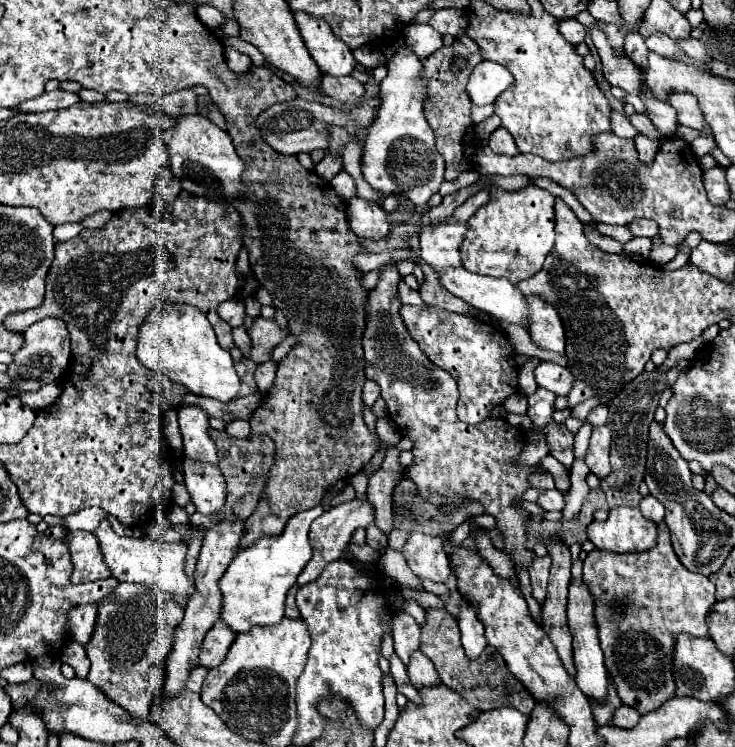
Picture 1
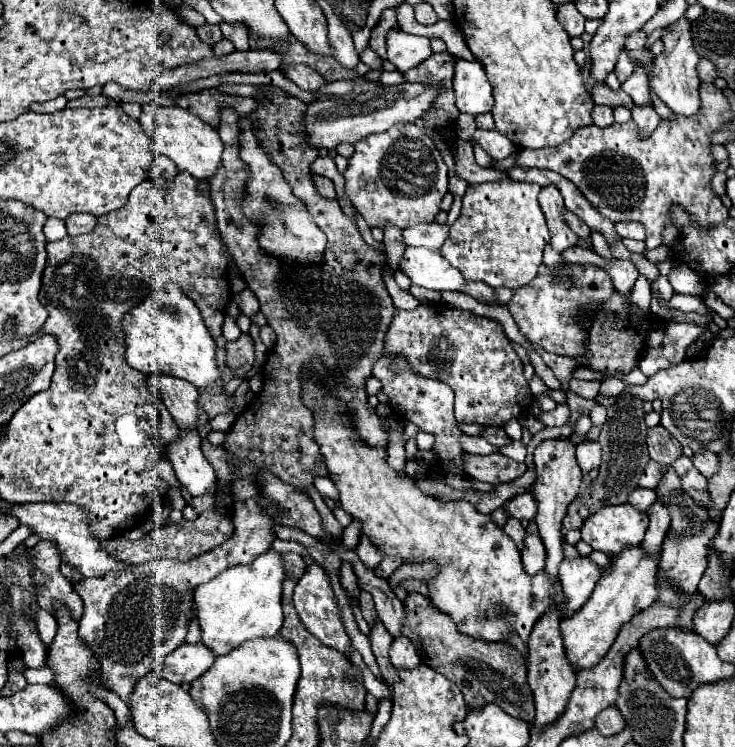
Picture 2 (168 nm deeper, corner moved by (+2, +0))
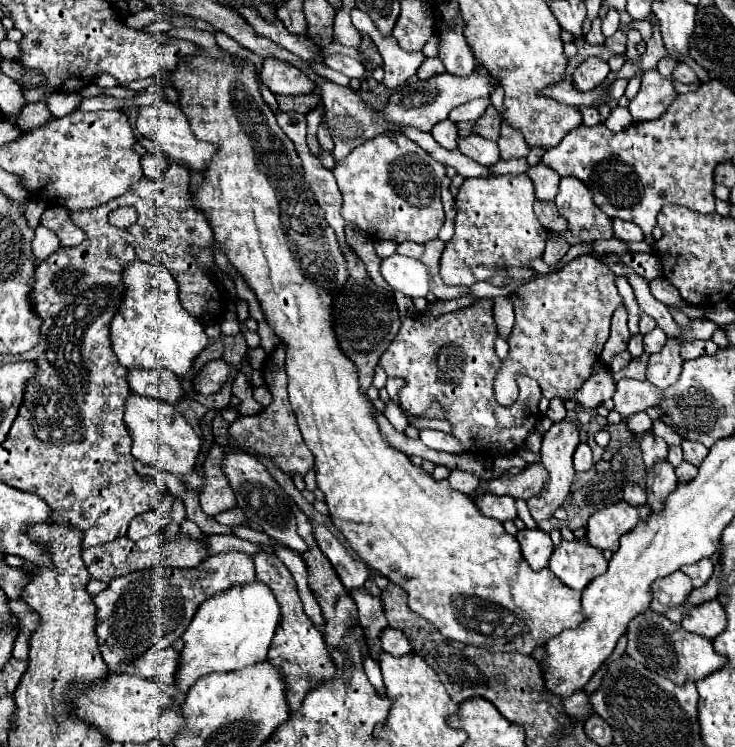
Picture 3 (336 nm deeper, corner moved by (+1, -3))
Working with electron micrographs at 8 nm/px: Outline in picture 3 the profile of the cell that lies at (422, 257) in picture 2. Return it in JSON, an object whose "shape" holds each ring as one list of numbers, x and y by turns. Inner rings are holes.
{"shape":[[395,253,381,261,381,275,393,291,401,291,411,299,429,293,429,269,419,259]]}

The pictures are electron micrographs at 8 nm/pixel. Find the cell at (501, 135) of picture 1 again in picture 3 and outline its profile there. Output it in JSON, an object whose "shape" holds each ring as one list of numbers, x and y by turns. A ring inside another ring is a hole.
{"shape":[[479,135,469,137,457,137,457,149,467,155,469,159,475,159,483,165,495,165,499,161,499,147,495,141,483,139]]}

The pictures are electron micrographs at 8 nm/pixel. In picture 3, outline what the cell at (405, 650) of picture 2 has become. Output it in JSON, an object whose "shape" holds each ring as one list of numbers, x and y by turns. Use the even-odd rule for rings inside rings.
{"shape":[[387,627,387,631,383,631,383,635,381,635,381,647,383,647,385,653,391,653,391,655,395,655,395,657,407,655,407,653,411,651,407,637,405,637,401,631,389,629,389,627]]}

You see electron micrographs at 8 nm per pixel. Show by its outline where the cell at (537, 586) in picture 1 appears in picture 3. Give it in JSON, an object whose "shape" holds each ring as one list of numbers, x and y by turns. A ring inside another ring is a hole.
{"shape":[[523,529,517,533,517,541,521,543,523,557,533,571,547,567,549,557,555,549,549,533,541,531,541,529]]}

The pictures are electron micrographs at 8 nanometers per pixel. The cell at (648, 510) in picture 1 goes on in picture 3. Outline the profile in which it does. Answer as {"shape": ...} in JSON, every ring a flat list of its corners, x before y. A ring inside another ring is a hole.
{"shape":[[625,483,623,485,623,499,631,505,645,505,647,499,645,499,645,491,635,485,635,483]]}

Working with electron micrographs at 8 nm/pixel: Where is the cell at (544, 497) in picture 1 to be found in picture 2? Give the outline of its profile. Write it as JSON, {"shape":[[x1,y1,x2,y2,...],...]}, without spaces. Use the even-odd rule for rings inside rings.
{"shape":[[520,494,520,496,516,496,516,498,512,498,512,500,508,500,506,504,504,504,504,508,508,510,508,514,512,516,512,518,518,518,518,520,532,520,534,516,536,516,536,512,538,512,538,504,536,504,536,500,534,500,534,496,532,494]]}

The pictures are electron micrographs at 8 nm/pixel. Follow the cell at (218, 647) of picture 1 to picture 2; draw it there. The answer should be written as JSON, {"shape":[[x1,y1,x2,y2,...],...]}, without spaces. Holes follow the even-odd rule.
{"shape":[[202,642,182,644,166,660,162,660,162,678,176,684,192,682,202,676,214,664,214,660,214,652,210,652,210,648,206,648]]}

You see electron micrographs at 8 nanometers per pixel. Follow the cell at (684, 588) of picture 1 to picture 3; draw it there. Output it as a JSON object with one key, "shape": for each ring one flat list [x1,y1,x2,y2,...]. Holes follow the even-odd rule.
{"shape":[[657,461,651,469,647,469,647,503,651,503,653,511,659,511,663,507,663,499,667,493,671,493,677,485,675,469,669,461]]}

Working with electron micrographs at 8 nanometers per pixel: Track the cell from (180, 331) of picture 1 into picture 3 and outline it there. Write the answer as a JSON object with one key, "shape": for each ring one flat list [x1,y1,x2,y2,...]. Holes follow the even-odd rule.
{"shape":[[131,261,123,267,125,295,115,317,111,319,111,349,123,367,169,369,185,375,193,359,207,347,209,339,201,323,191,317,179,303,179,289,163,265]]}

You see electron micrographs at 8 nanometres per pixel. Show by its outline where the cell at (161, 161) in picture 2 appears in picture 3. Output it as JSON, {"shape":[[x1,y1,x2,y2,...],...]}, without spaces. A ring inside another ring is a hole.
{"shape":[[147,153,141,157,141,169,143,169,145,177,149,177,149,179,161,179,167,165,169,165,169,161,157,153]]}

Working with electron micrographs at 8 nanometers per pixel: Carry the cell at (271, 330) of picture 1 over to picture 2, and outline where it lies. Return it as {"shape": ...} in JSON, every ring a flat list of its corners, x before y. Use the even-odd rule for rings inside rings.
{"shape":[[242,334,236,342,228,342,226,354,228,354,228,366,236,372,236,376,246,376,246,372,252,370,254,366,256,356,254,338,250,334]]}

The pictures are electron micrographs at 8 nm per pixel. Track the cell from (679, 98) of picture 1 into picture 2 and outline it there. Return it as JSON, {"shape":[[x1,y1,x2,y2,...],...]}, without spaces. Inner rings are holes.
{"shape":[[678,20,676,24,666,28,666,34,662,36,664,40,664,52,656,56,654,60,654,70,650,78,650,86,656,92,656,96,674,112,680,116,694,116,700,108,700,96,698,96,698,86,700,78,696,72,698,64,698,54,692,46,692,36,690,36,690,24,688,20]]}

